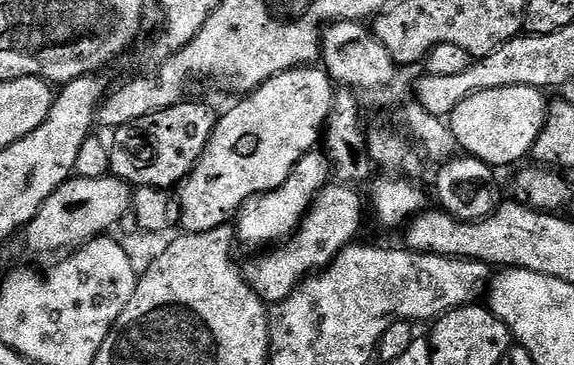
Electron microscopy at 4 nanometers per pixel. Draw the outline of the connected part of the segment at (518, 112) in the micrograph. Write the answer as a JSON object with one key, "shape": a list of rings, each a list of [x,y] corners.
{"shape":[[[507,85],[490,91],[478,91],[466,99],[462,99],[462,103],[458,103],[458,107],[453,111],[450,118],[452,134],[457,146],[467,156],[477,157],[479,161],[485,161],[486,164],[493,167],[512,165],[515,161],[522,160],[523,157],[527,158],[532,152],[534,143],[542,131],[544,120],[548,114],[550,101],[549,98],[544,97],[547,96],[534,87]]]}

